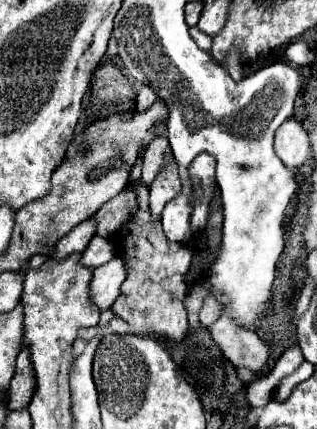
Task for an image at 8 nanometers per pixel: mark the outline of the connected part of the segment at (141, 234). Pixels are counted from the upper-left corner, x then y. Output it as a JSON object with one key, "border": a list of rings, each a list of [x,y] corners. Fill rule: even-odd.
{"border":[[[129,177],[125,191],[135,193],[137,211],[133,211],[131,219],[111,237],[117,249],[117,257],[121,257],[127,267],[127,279],[123,281],[121,295],[113,303],[111,311],[131,325],[129,333],[133,335],[161,335],[173,341],[181,341],[187,331],[187,311],[183,307],[187,285],[183,275],[191,265],[193,249],[185,243],[173,243],[163,235],[161,223],[153,221],[151,217],[149,189],[139,179]]]}

